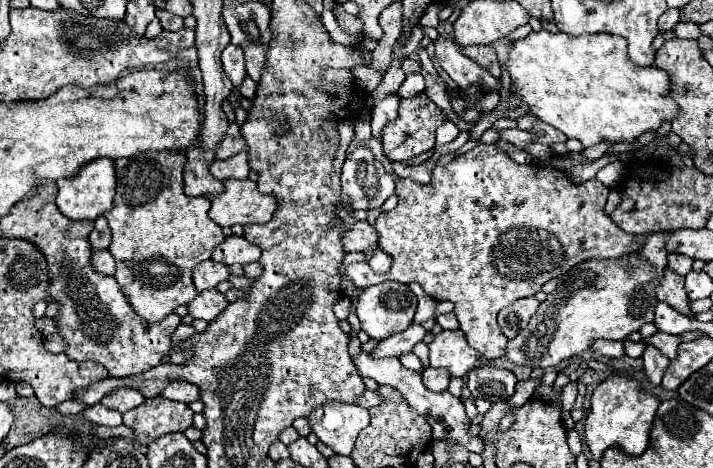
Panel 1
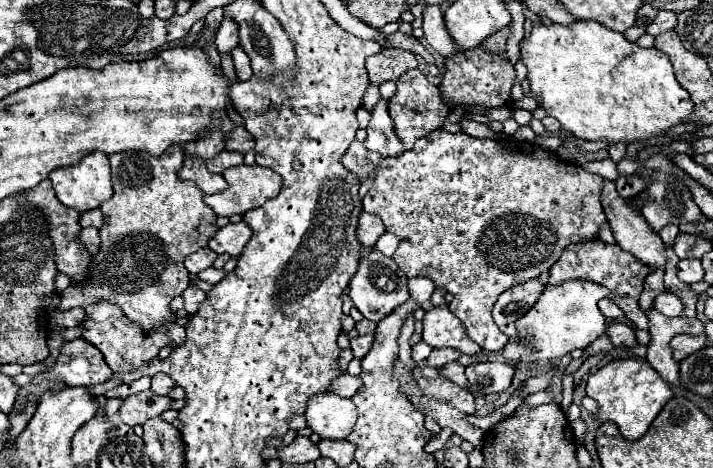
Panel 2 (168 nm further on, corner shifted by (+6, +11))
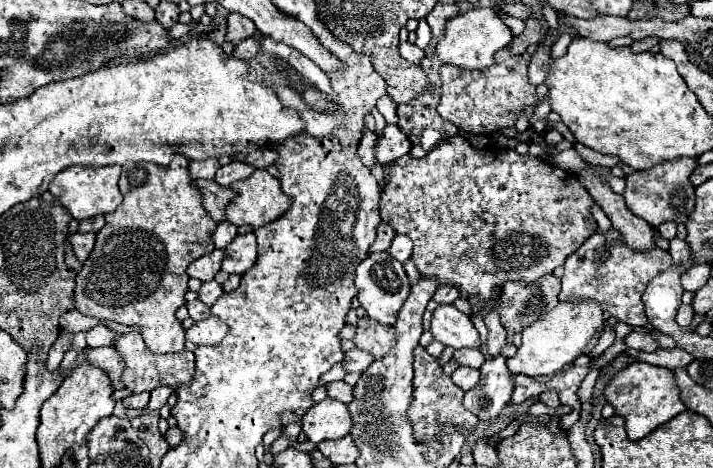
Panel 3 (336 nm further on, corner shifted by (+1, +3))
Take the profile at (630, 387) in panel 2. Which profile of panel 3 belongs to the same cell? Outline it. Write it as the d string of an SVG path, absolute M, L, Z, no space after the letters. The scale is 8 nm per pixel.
M633 362L619 370L611 382L605 386L605 400L615 408L615 414L625 418L629 440L641 440L651 434L657 426L669 422L679 412L685 410L685 404L679 398L679 388L675 376L669 368L651 366L647 362Z

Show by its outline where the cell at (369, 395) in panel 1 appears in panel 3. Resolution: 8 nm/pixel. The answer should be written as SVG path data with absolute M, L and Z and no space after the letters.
M329 382L327 396L333 400L339 400L343 404L349 404L353 400L353 386L349 386L347 382Z

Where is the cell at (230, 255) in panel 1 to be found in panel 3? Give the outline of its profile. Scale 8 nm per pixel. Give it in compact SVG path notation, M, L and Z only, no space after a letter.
M249 232L245 236L235 236L227 248L223 258L223 270L227 274L245 274L257 260L257 240L255 234Z

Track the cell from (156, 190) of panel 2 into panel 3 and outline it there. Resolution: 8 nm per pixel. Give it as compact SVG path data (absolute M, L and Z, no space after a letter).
M173 156L169 166L157 166L151 162L123 164L123 172L119 178L123 202L115 212L105 214L107 224L97 232L95 248L91 256L83 262L83 268L75 278L75 308L81 314L99 320L113 320L127 326L139 326L147 348L159 354L181 352L185 348L185 330L175 318L177 308L185 304L189 280L185 270L193 260L215 250L211 234L215 232L217 222L205 212L201 204L201 194L191 186L191 176L187 168L189 158L185 156Z

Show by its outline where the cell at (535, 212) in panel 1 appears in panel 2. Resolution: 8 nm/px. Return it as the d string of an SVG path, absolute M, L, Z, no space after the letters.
M434 130L430 134L426 134L424 138L420 138L412 150L406 150L402 156L396 156L396 158L380 158L378 160L378 166L376 166L376 178L374 178L374 186L370 188L370 192L362 198L364 202L364 212L368 214L374 214L378 216L386 230L396 234L400 238L400 248L394 252L394 260L398 264L398 268L408 276L408 278L414 278L414 276L424 276L424 278L430 278L436 286L448 290L454 300L450 304L450 310L460 318L460 322L466 326L466 332L468 336L482 348L482 350L488 350L488 352L496 352L496 350L502 350L508 342L508 336L504 332L500 332L500 328L494 324L492 320L492 306L494 306L494 300L504 292L508 290L510 286L514 284L520 284L520 282L528 282L530 278L538 278L542 272L548 272L550 266L560 258L562 250L568 246L568 244L576 244L580 240L592 240L592 238L598 238L598 230L600 226L606 222L606 216L602 212L602 204L600 204L600 186L602 186L602 180L600 176L596 174L590 174L586 172L582 166L574 164L574 162L564 162L564 160L558 160L556 154L552 152L546 152L542 150L540 146L536 144L522 144L522 142L510 142L508 146L500 140L482 140L482 138L472 138L464 132L458 132L458 134L450 134L446 130Z

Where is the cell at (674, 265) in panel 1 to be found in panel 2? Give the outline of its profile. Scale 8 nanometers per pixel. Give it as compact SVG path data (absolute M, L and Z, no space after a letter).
M668 224L668 226L664 226L664 228L658 232L658 236L662 238L662 242L664 242L664 244L674 246L674 240L676 240L676 234L678 234L678 232L680 232L680 230L678 230L678 226Z

